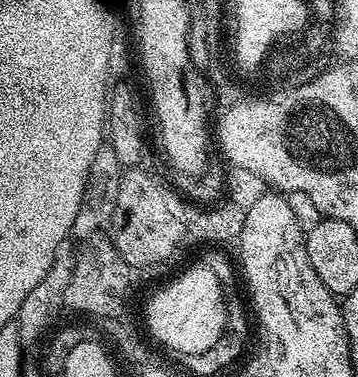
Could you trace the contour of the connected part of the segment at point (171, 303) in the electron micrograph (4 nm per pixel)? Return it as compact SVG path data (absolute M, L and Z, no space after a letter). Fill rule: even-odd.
M204 265L190 267L151 297L146 307L146 323L151 333L164 346L179 351L179 356L204 353L204 349L212 349L212 345L216 345L228 327L222 286Z

